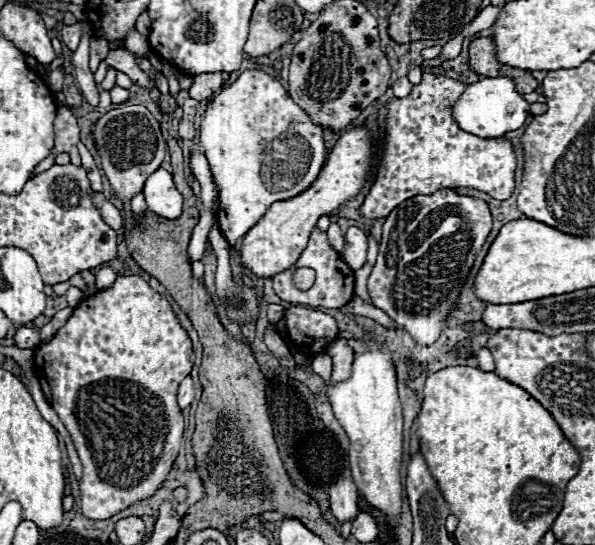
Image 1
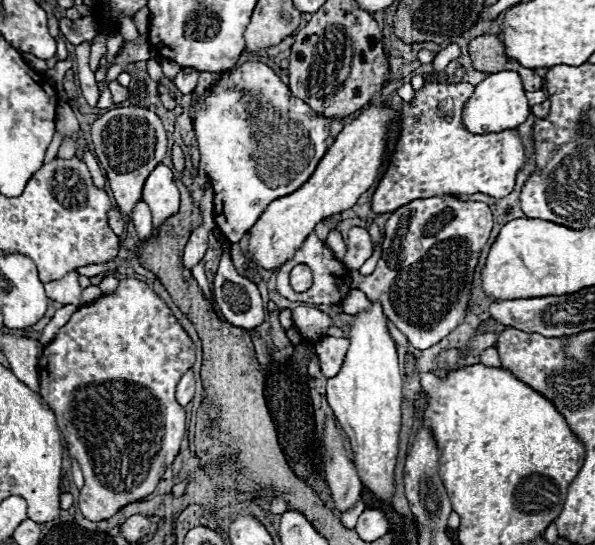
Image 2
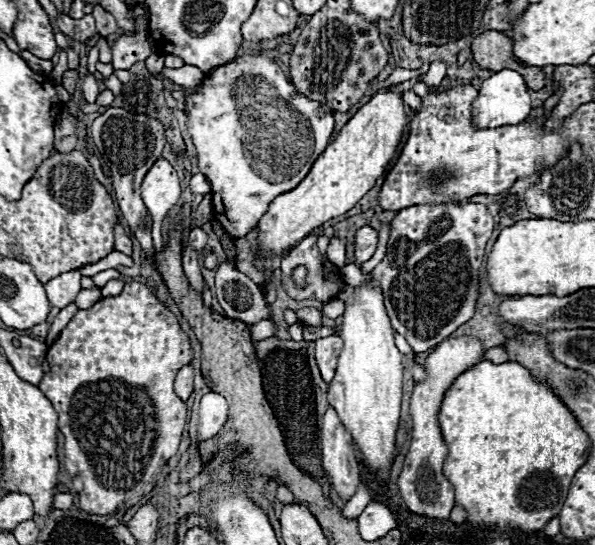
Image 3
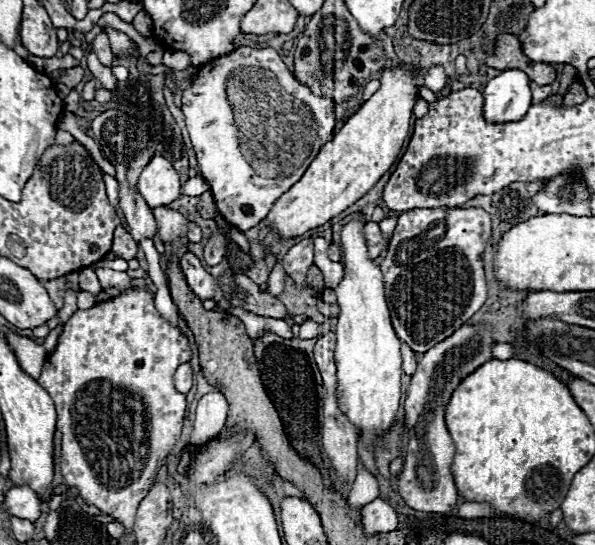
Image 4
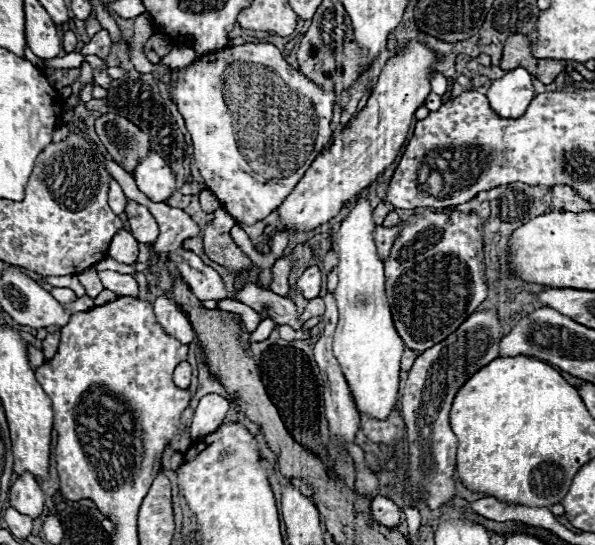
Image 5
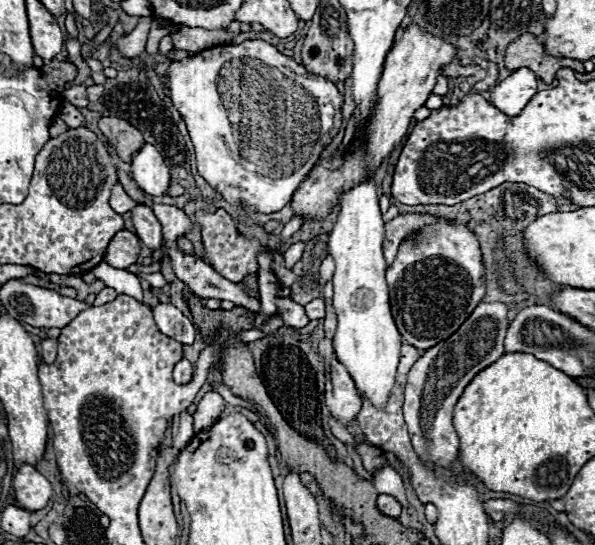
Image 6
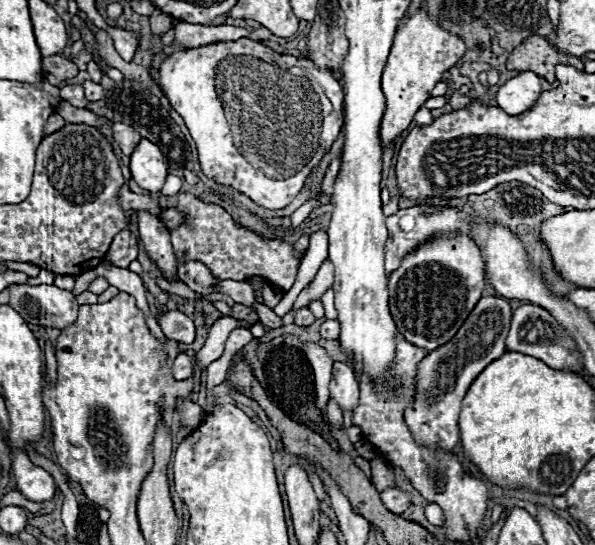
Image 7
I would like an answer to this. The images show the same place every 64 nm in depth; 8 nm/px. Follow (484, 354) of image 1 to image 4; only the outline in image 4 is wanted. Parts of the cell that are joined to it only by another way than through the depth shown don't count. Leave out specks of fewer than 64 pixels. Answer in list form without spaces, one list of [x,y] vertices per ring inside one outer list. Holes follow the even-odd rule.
[[[514,342],[494,344],[494,348],[492,348],[492,358],[496,358],[496,360],[508,360],[508,358],[514,356],[514,348],[516,348]]]

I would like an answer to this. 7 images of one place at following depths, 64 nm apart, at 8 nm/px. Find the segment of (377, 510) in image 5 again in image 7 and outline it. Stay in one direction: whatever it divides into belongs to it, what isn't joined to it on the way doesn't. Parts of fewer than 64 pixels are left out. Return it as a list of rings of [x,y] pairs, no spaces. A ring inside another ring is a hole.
[[[390,488],[390,490],[384,490],[382,494],[380,494],[380,500],[382,500],[382,504],[390,510],[390,512],[394,512],[394,514],[402,514],[412,502],[410,502],[410,496],[404,492],[404,490],[400,490],[400,488]]]

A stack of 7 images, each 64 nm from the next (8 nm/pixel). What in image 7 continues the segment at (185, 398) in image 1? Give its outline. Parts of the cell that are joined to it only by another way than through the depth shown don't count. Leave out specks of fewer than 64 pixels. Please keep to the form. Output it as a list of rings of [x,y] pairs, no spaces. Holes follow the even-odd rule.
[[[180,354],[178,360],[174,362],[174,378],[176,380],[188,380],[192,376],[192,370],[194,370],[194,364],[192,360],[186,356],[186,354]]]

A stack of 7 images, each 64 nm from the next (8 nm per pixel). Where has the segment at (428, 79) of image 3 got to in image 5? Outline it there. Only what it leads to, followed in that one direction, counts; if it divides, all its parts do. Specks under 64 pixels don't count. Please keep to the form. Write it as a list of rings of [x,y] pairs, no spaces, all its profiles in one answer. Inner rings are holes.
[[[434,72],[432,74],[430,86],[432,86],[432,92],[434,94],[444,94],[446,92],[446,84],[448,84],[448,80],[442,76],[442,72]]]

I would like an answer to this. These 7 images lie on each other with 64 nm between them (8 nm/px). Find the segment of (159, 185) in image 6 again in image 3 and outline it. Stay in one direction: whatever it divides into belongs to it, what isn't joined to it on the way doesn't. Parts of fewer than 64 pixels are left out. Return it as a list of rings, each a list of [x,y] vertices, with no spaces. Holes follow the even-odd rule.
[[[158,160],[142,182],[142,200],[152,214],[152,239],[156,251],[160,251],[164,245],[163,220],[180,200],[180,192],[182,188],[178,174],[166,160]]]

